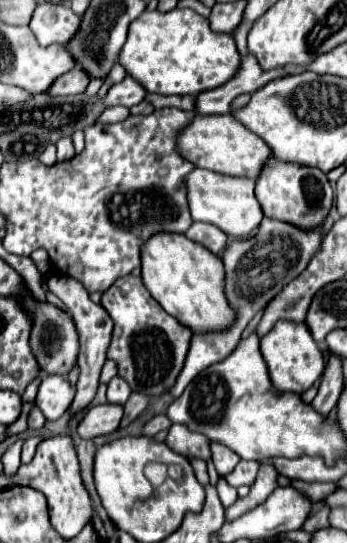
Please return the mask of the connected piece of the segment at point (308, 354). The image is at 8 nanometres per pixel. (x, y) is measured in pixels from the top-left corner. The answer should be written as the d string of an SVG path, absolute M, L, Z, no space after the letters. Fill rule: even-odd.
M279 320L277 326L261 338L261 354L269 368L269 378L277 392L303 394L323 374L323 356L319 346L313 342L311 332L303 324Z

